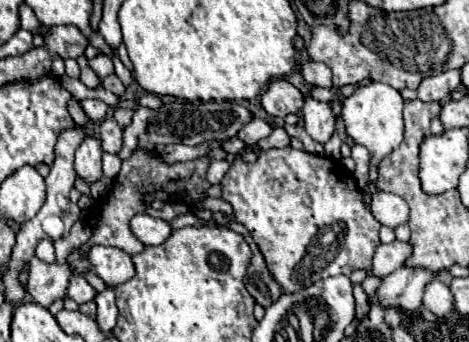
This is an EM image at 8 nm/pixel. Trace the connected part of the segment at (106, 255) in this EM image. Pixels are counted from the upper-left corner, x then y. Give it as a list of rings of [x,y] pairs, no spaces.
[[[93,246],[89,252],[89,260],[81,260],[79,250],[75,250],[67,262],[73,266],[77,274],[81,272],[95,272],[103,278],[105,284],[123,284],[125,280],[135,276],[135,266],[131,262],[131,256],[123,252],[121,248],[113,246]]]

